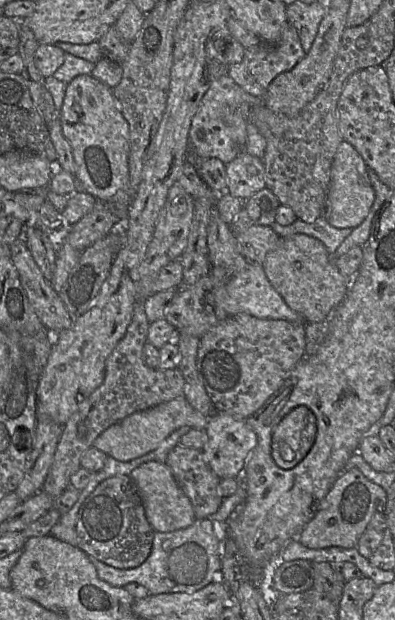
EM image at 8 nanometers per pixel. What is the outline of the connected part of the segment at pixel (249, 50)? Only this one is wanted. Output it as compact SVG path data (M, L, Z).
M231 17L227 27L232 38L238 41L244 55L239 63L227 67L228 75L246 92L256 97L264 97L268 86L279 74L291 70L306 53L301 45L296 28L289 22L282 29L281 38L276 43L268 43L243 27L238 20Z

